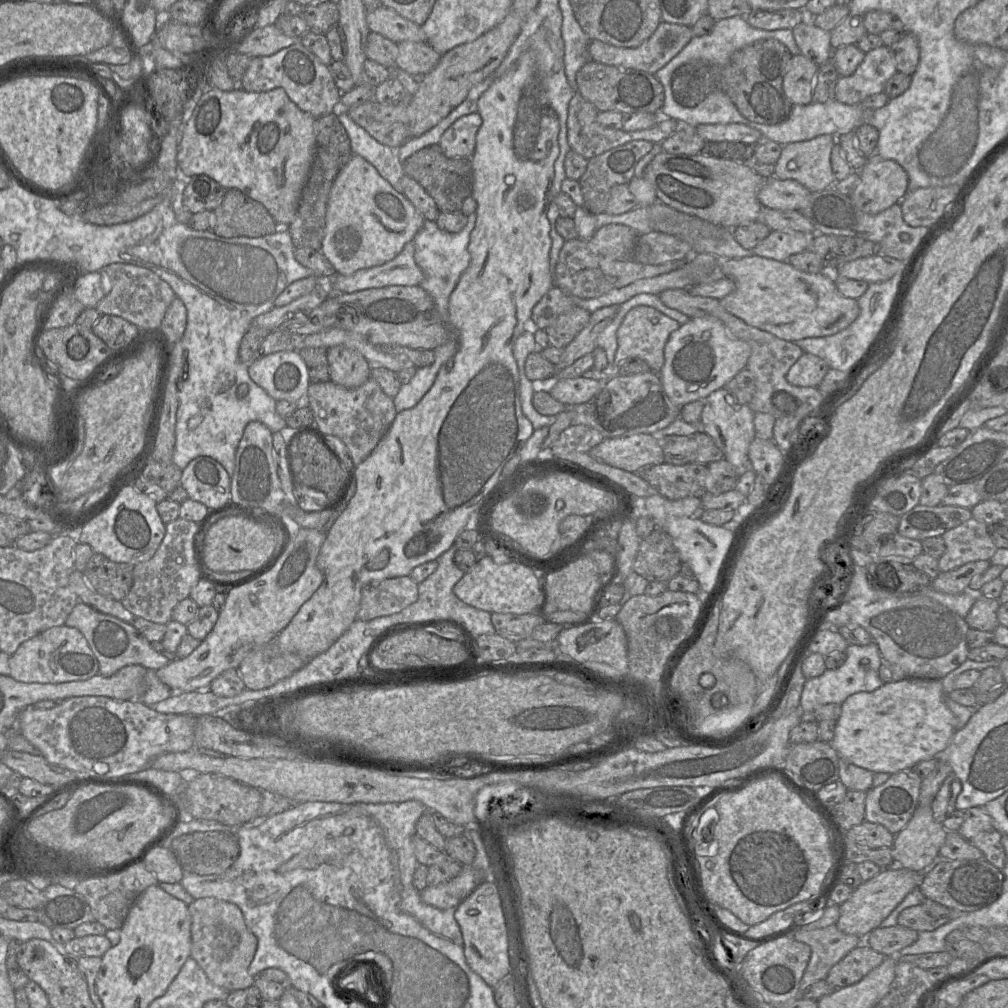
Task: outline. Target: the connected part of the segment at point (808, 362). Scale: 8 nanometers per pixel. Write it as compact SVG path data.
M804 352L789 370L787 380L794 386L818 388L829 369L822 358Z

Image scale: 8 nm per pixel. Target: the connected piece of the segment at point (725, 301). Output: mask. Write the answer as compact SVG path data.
M754 254L743 258L719 260L719 266L722 274L736 284L735 290L720 300L723 308L748 325L780 339L796 342L804 338L833 335L847 328L859 315L857 299L844 297L838 291L833 273L810 274L794 268L787 261L777 261Z

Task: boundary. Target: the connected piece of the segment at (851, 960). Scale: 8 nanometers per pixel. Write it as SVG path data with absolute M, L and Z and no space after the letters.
M863 942L835 964L825 980L835 988L847 987L860 981L880 965L885 957Z

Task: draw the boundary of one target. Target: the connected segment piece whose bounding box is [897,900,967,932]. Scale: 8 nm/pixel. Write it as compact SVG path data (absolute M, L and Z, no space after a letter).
M924 900L919 905L903 910L897 918L897 924L917 932L933 931L963 913L967 912L951 910L934 901Z

